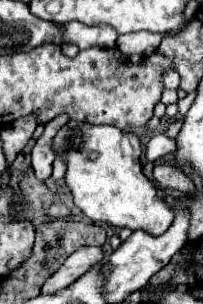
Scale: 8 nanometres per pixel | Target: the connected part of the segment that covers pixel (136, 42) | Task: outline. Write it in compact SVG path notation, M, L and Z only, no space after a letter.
M138 32L138 34L128 34L128 36L120 36L116 46L124 52L124 54L152 54L158 46L160 46L158 34L146 34L146 32Z

